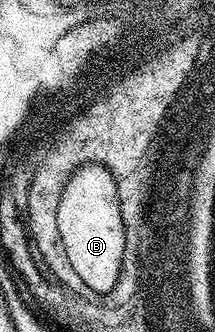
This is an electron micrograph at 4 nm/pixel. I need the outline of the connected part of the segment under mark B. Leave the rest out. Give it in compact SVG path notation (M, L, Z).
M89 163L82 165L65 184L62 198L58 205L58 234L62 234L62 243L66 248L66 255L75 273L82 278L82 282L93 294L111 293L119 282L119 272L122 270L124 223L120 199L116 195L116 180L110 169L103 164Z

